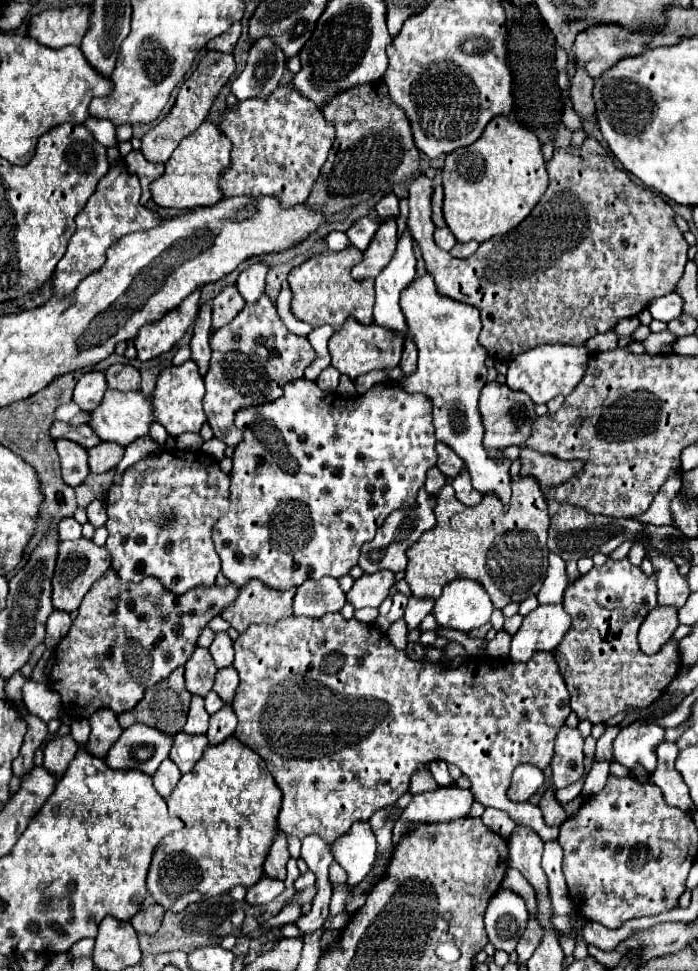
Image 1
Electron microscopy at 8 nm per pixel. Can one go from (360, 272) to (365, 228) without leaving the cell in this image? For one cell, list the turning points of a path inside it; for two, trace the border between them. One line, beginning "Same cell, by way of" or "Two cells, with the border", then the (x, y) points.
Two cells, with the border (364, 251), (369, 247), (371, 240), (373, 240), (375, 234), (379, 231), (380, 223)

